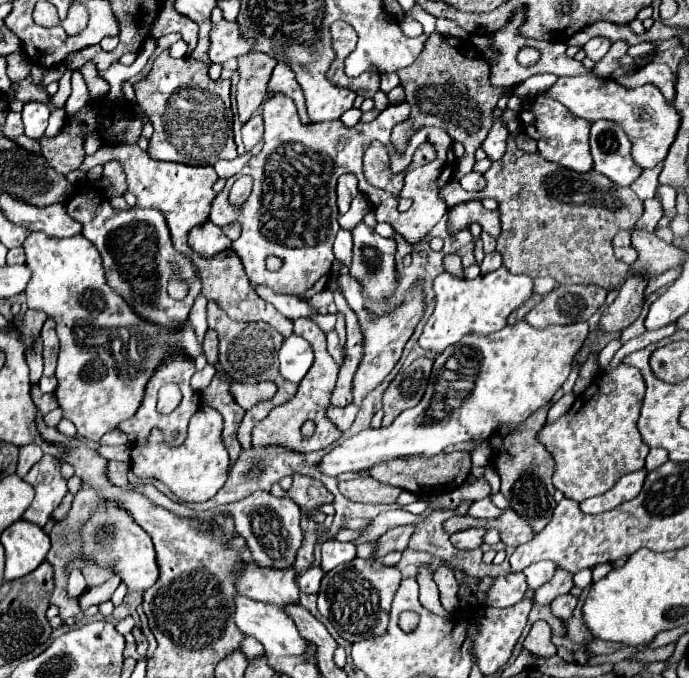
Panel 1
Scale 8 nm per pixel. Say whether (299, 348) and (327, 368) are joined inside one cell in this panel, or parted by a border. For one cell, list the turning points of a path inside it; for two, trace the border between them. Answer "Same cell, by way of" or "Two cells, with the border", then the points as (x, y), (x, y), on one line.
Two cells, with the border (294, 334), (306, 339), (314, 351), (313, 366), (309, 369), (307, 375), (303, 377), (301, 383), (298, 384)

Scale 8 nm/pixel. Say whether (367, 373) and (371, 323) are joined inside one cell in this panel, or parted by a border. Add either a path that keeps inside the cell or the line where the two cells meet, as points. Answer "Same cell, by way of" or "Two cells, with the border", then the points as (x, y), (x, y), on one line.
Same cell, by way of (374, 349)

